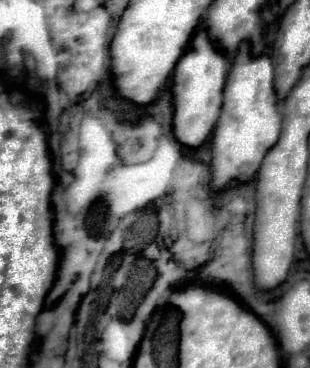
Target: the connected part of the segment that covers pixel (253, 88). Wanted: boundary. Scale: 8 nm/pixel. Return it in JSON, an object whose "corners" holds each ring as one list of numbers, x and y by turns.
{"corners":[[242,43,228,73,222,113,212,133,210,189,222,191,230,185,230,181,240,181,240,183,252,181,256,169,264,159,264,153,268,153,268,149,276,145,280,133,280,105,272,89,272,81,274,81,274,67,270,57,262,55,258,59,252,59,250,45]]}

